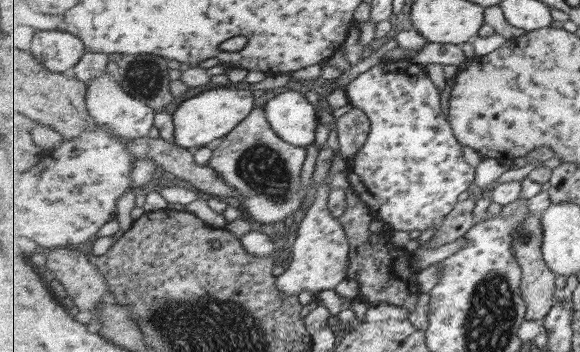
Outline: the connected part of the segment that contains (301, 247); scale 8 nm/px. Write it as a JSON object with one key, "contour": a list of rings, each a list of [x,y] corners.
{"contour":[[[323,111],[318,115],[320,124],[327,126],[329,129],[329,137],[325,146],[328,149],[333,149],[337,153],[335,161],[331,163],[329,175],[325,177],[325,181],[316,187],[316,197],[314,204],[307,209],[306,216],[302,219],[296,241],[293,249],[293,259],[289,265],[289,271],[285,271],[283,275],[279,275],[276,281],[276,289],[280,291],[280,295],[301,295],[301,291],[315,291],[319,292],[322,289],[334,290],[341,281],[347,279],[347,271],[350,267],[350,242],[349,237],[346,235],[343,224],[338,220],[328,208],[328,199],[331,193],[330,185],[333,177],[342,173],[346,169],[346,162],[339,157],[339,142],[337,139],[336,124],[333,122],[332,114]]]}

